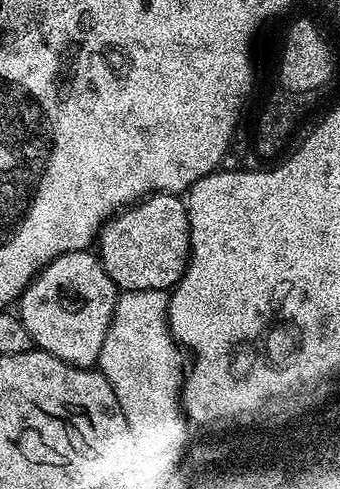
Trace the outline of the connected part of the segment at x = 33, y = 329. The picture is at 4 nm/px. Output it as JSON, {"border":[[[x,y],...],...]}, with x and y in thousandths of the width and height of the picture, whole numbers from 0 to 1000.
{"border":[[[271,509],[197,515],[150,532],[71,593],[56,648],[100,710],[212,748],[288,746],[303,699],[326,671],[350,595]]]}

